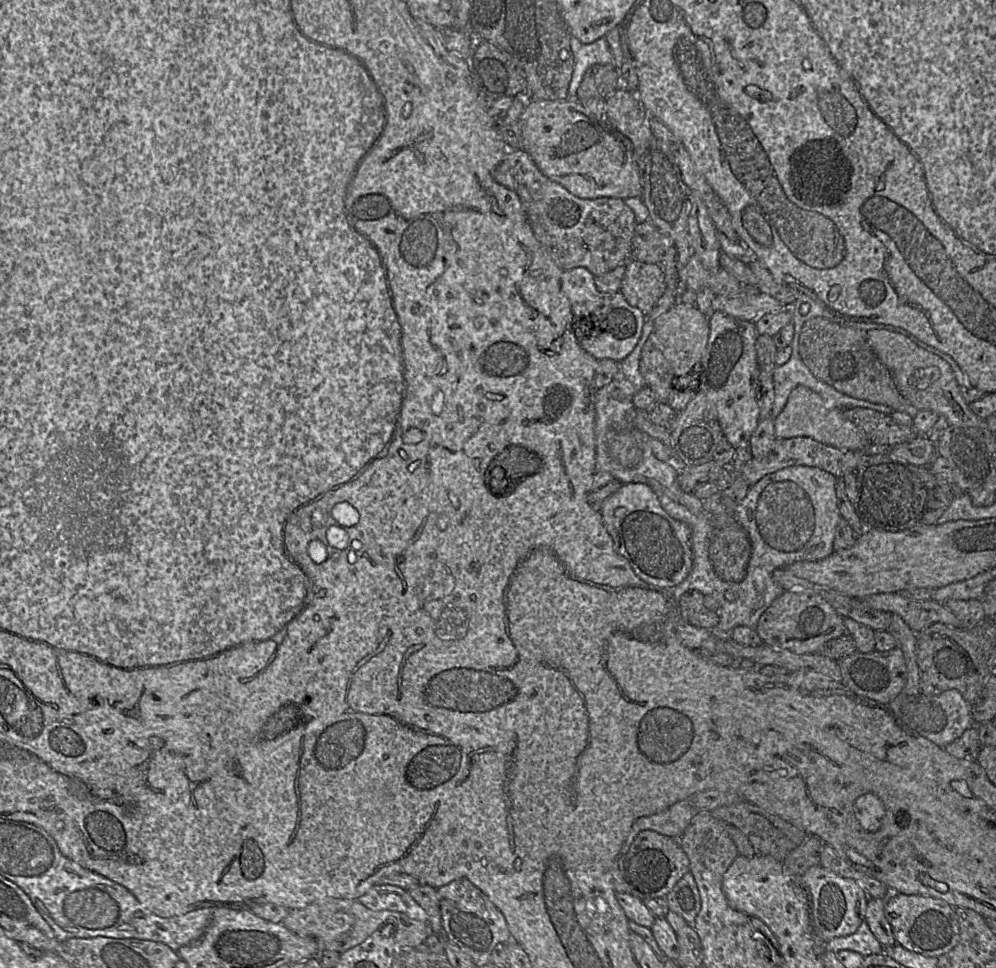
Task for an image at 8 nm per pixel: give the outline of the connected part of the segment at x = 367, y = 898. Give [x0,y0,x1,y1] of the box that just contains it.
[357,885,427,922]

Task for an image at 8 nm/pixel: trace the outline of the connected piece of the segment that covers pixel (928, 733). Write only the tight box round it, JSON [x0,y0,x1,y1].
[888,689,976,748]

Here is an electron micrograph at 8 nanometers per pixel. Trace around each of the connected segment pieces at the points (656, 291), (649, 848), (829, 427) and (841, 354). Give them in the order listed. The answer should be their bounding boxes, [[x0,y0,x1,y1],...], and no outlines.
[[619,258,667,316],[621,830,689,900],[774,386,870,450],[799,317,918,415]]

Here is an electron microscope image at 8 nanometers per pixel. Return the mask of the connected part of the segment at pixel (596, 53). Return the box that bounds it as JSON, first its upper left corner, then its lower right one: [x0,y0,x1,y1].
[568,36,613,97]

